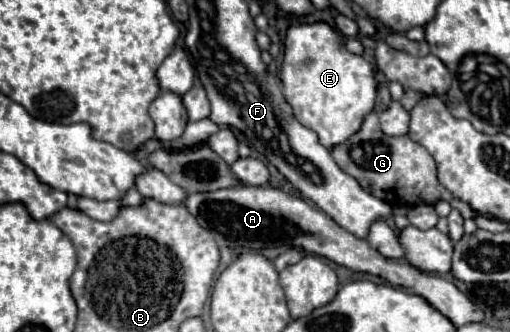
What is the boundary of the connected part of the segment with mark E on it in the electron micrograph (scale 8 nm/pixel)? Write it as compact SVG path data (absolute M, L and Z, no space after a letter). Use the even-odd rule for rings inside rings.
M328 23L290 27L284 41L282 93L294 109L294 117L316 131L320 143L332 149L360 131L364 117L376 103L376 79L370 63L362 55L352 55L344 47L344 37Z

